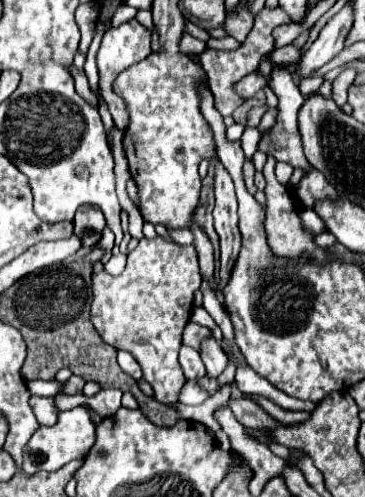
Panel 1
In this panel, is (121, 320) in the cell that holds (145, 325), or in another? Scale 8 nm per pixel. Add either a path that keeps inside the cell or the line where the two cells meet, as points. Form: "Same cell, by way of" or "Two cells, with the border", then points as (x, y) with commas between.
Same cell, by way of (133, 324)

